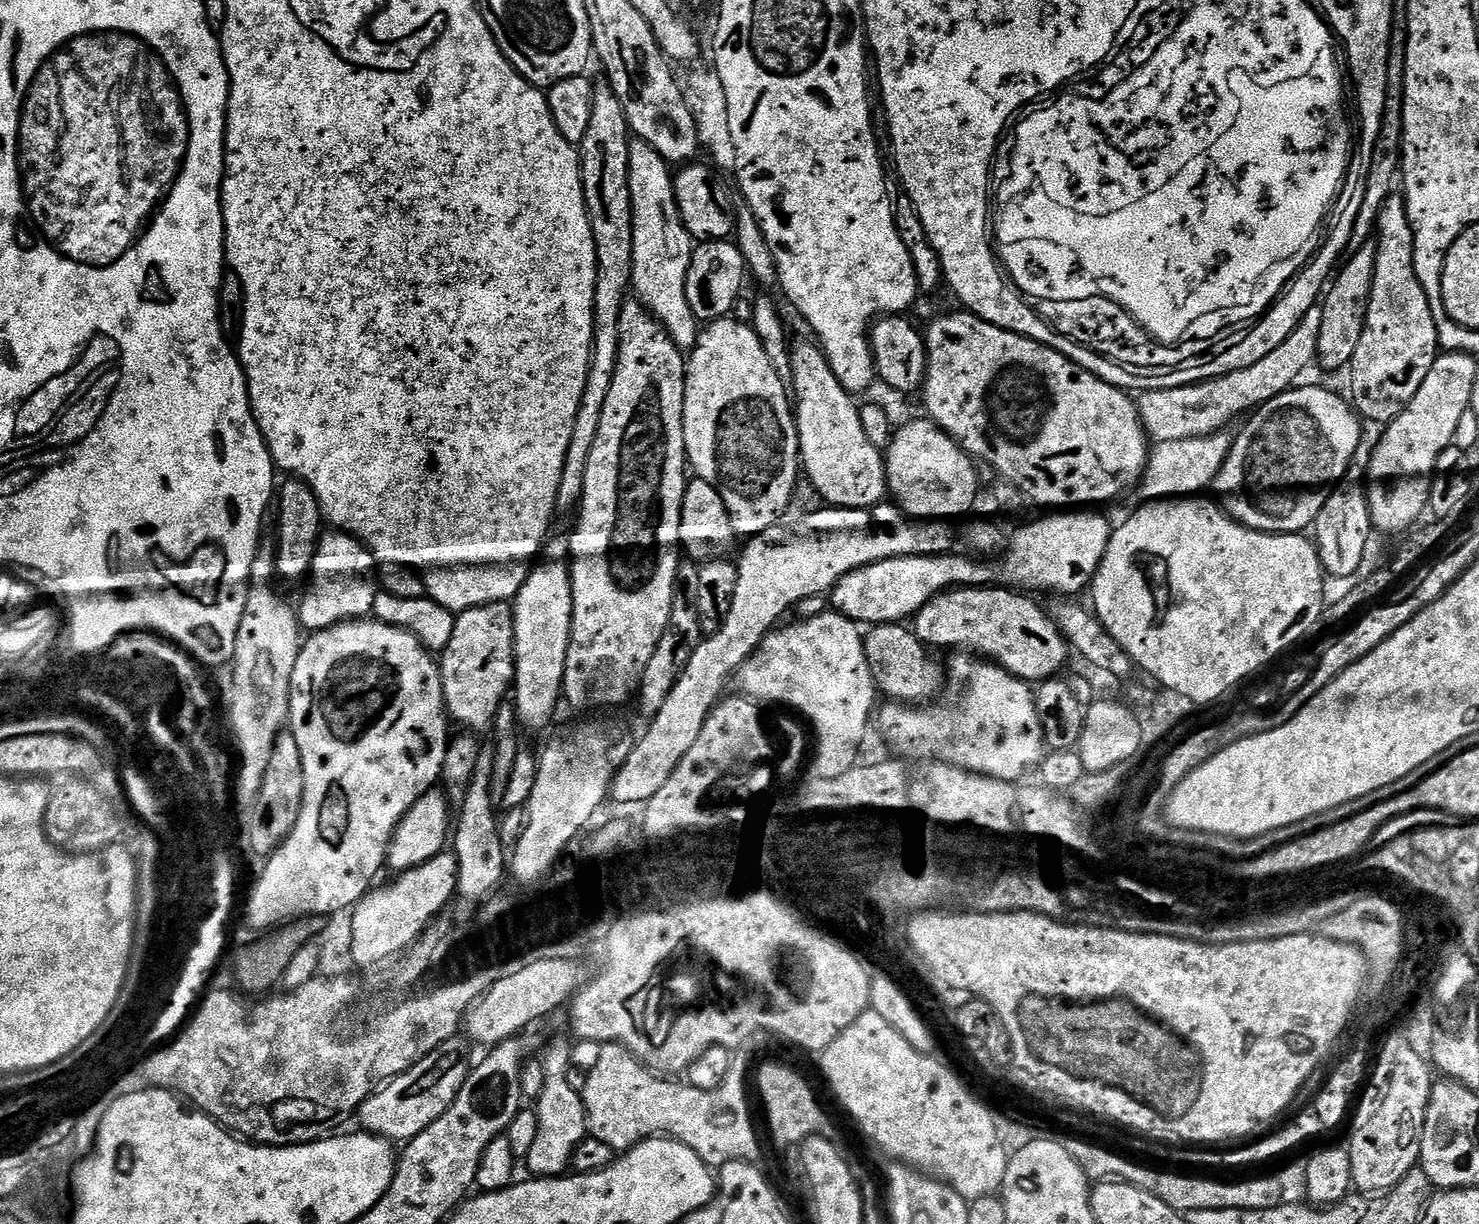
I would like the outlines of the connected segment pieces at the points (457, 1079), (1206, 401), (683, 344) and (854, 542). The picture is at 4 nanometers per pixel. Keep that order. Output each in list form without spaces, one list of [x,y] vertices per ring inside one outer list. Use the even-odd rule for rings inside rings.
[[[463,1035],[453,1036],[410,1066],[410,1070],[394,1077],[389,1084],[376,1091],[359,1110],[359,1127],[389,1142],[407,1142],[422,1134],[426,1126],[438,1122],[438,1118],[450,1110],[454,1098],[458,1098],[458,1090],[462,1090],[466,1078],[472,1073],[474,1059],[467,1043],[469,1041]]]
[[[1317,306],[1307,312],[1298,326],[1294,326],[1290,338],[1286,338],[1278,350],[1270,350],[1262,362],[1254,362],[1254,366],[1228,372],[1214,380],[1188,384],[1184,388],[1160,388],[1157,392],[1143,393],[1138,407],[1145,432],[1156,444],[1161,444],[1221,431],[1235,416],[1243,417],[1261,404],[1270,402],[1270,398],[1287,392],[1308,367],[1313,367],[1321,330],[1322,310]]]
[[[633,139],[628,146],[628,185],[630,186],[630,202],[632,203],[632,225],[634,226],[634,262],[632,263],[632,287],[631,291],[634,293],[635,299],[639,303],[643,304],[649,312],[652,313],[652,317],[662,325],[662,327],[670,334],[670,338],[678,345],[681,350],[690,350],[696,344],[696,340],[700,337],[702,331],[701,321],[696,319],[694,310],[690,310],[690,302],[686,302],[686,270],[690,270],[690,258],[692,257],[692,249],[694,247],[694,241],[692,236],[686,230],[686,226],[682,222],[680,217],[680,211],[678,210],[678,202],[676,201],[676,195],[674,194],[674,186],[672,185],[674,176],[670,171],[670,164],[667,160],[664,160],[660,156],[658,150],[654,150],[654,147],[650,146],[641,139]]]
[[[881,502],[875,508],[838,508],[825,506],[814,514],[810,514],[801,524],[788,524],[768,528],[751,537],[736,564],[738,570],[738,586],[734,590],[734,602],[730,606],[730,614],[726,614],[726,622],[714,635],[701,640],[698,650],[694,650],[686,670],[674,682],[674,690],[670,690],[670,698],[658,710],[656,716],[651,717],[648,729],[641,740],[637,739],[632,745],[632,752],[628,760],[616,772],[612,780],[611,799],[620,804],[647,804],[662,786],[666,786],[666,778],[674,774],[678,762],[694,746],[698,738],[698,730],[706,722],[712,709],[720,703],[725,695],[724,687],[735,677],[740,668],[751,658],[764,637],[781,623],[780,615],[788,612],[792,604],[800,604],[811,596],[831,593],[833,586],[846,574],[858,570],[867,564],[882,562],[899,556],[942,556],[953,551],[952,528],[947,519],[918,520],[905,516],[895,503]]]

